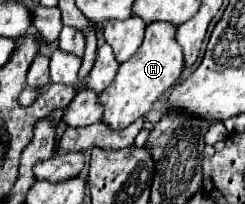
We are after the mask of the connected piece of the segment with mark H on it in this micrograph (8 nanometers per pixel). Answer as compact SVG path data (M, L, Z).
M168 21L148 23L146 37L140 49L120 65L116 79L110 83L108 89L102 91L100 95L100 103L104 105L102 121L106 121L112 129L124 129L138 117L144 117L156 103L156 99L162 97L180 79L180 73L184 71L186 63L182 47L176 41L176 29L178 27Z

